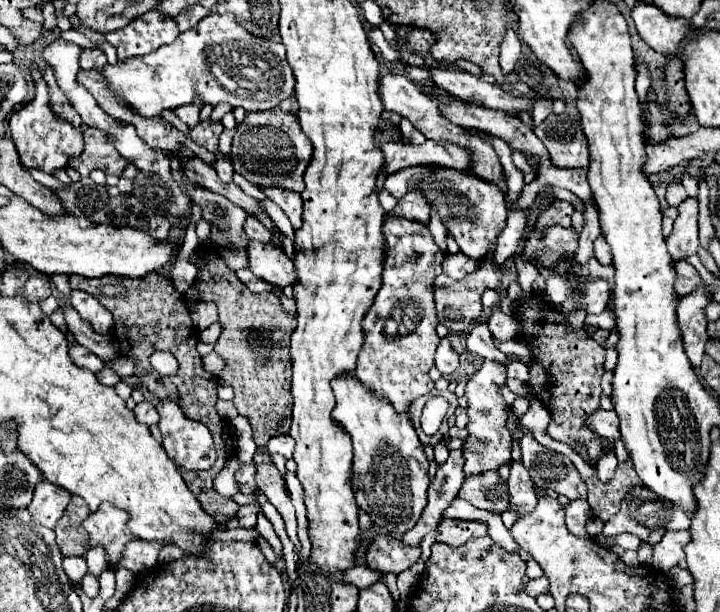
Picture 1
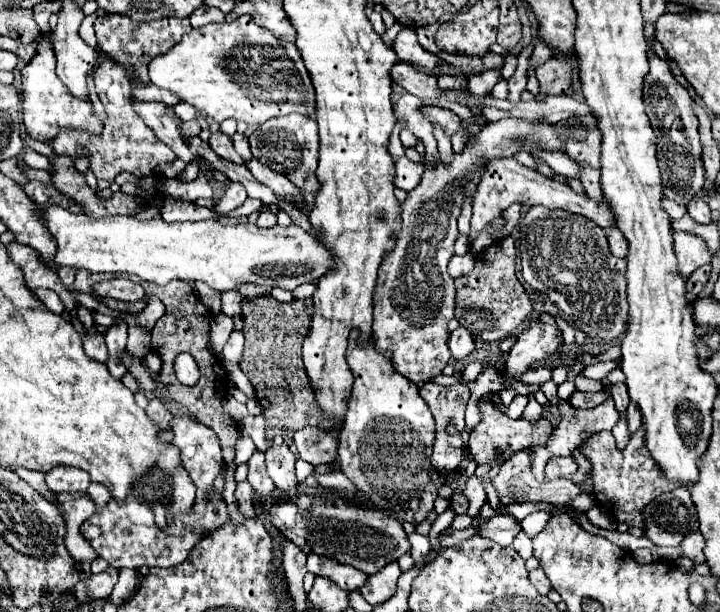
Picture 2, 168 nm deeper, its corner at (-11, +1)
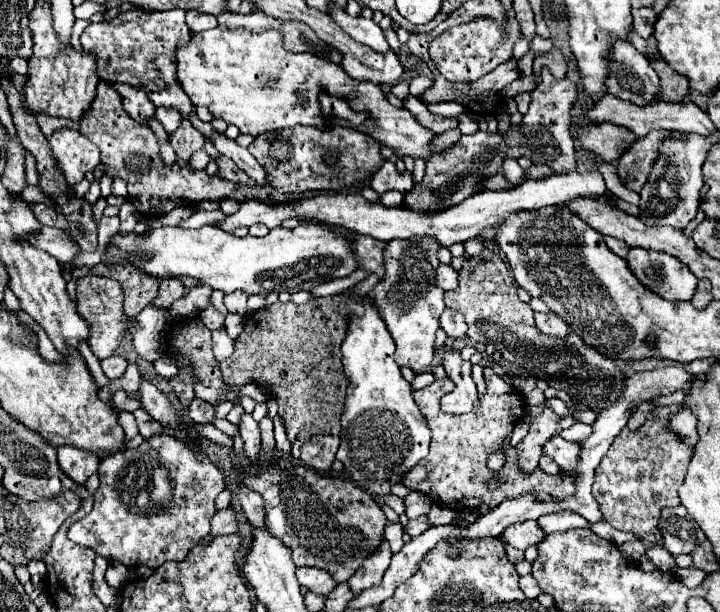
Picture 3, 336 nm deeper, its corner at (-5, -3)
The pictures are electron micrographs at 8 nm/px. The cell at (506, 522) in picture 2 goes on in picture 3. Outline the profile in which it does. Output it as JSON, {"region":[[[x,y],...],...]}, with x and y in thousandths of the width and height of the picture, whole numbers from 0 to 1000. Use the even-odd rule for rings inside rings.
{"region":[[[726,851],[726,855],[713,855],[707,864],[696,871],[696,884],[704,891],[729,900],[735,891],[743,891],[754,881],[751,864],[746,861],[746,851]]]}

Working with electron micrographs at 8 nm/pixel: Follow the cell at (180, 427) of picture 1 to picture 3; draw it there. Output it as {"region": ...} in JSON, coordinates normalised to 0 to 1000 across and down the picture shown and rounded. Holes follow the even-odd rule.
{"region":[[[232,708],[204,717],[190,734],[176,734],[168,743],[171,747],[146,747],[146,753],[138,757],[140,792],[132,806],[129,835],[96,864],[96,881],[129,897],[151,917],[165,917],[174,926],[201,923],[215,930],[232,917],[254,917],[263,897],[293,868],[293,848],[301,835],[299,812],[313,799],[307,763],[301,763],[282,737],[263,730]]]}

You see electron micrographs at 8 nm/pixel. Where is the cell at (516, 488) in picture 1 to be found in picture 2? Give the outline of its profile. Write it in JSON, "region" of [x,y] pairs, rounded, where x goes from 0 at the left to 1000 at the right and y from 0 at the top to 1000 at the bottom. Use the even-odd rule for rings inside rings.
{"region":[[[843,652],[838,662],[826,668],[796,668],[790,658],[776,658],[776,672],[782,678],[779,691],[771,701],[771,711],[757,730],[740,730],[740,773],[749,786],[754,783],[757,757],[768,743],[793,743],[793,737],[821,708],[851,701],[860,688],[860,672],[851,662],[851,652]]]}

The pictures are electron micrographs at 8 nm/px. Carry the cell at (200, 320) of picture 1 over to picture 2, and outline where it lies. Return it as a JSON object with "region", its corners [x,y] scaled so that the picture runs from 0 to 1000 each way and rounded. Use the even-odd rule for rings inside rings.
{"region":[[[313,475],[307,482],[307,502],[310,502],[310,511],[318,515],[318,518],[332,518],[335,515],[335,492],[338,492],[338,482],[332,475]]]}

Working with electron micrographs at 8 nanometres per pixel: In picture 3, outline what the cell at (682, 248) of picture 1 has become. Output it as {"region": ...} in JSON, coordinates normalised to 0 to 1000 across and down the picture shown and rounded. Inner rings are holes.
{"region":[[[874,407],[871,430],[893,466],[929,492],[957,492],[971,459],[954,433],[924,410]]]}

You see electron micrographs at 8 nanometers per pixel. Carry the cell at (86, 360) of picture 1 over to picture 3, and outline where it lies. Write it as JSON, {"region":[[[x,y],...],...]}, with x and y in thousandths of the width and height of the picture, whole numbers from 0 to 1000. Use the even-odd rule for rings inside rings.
{"region":[[[121,449],[107,459],[107,511],[124,528],[126,547],[124,547],[124,567],[132,577],[135,587],[146,587],[160,577],[165,560],[174,551],[174,528],[179,518],[171,511],[171,472],[165,459],[149,456],[149,453],[135,453],[135,449]]]}

